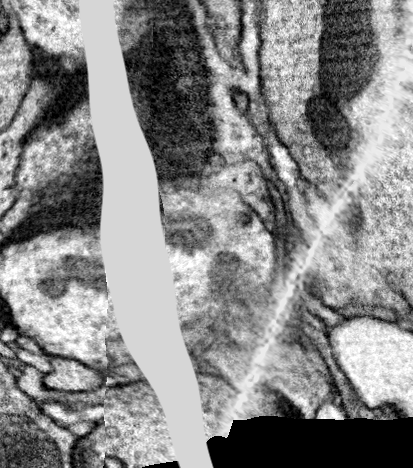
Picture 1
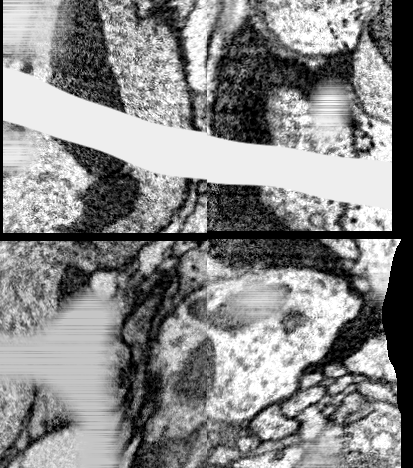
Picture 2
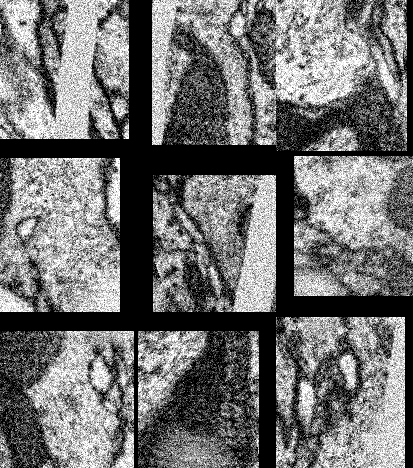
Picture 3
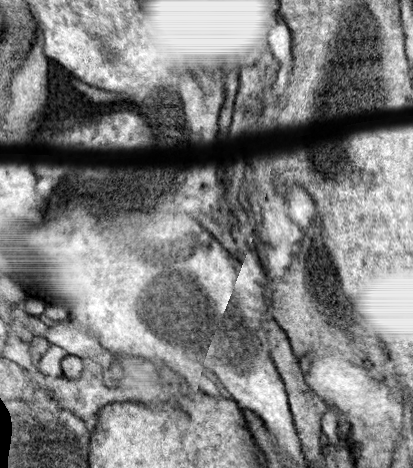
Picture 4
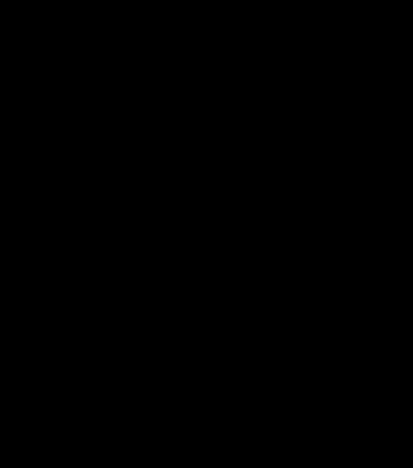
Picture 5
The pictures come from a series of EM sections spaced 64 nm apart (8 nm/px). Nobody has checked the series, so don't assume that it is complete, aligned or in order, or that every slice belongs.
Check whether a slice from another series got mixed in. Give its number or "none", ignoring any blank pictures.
none

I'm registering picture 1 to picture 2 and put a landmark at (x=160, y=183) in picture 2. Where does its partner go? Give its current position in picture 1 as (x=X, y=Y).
(x=287, y=97)

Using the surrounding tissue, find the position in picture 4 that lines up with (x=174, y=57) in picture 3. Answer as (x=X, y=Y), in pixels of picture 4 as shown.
(x=313, y=34)

